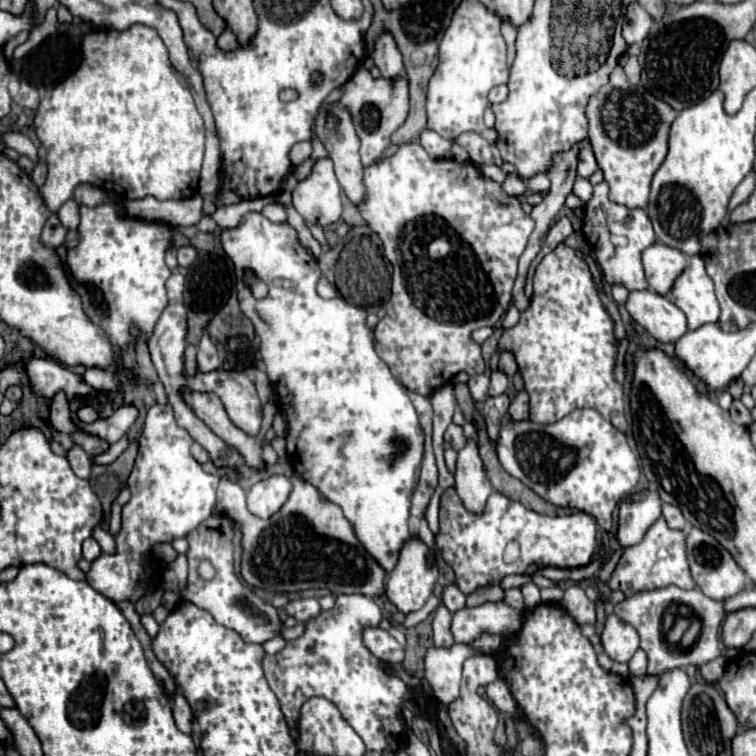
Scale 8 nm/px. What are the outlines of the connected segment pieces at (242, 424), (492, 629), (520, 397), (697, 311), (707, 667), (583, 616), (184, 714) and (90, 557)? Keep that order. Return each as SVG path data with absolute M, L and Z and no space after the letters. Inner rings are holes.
M217 369L217 371L211 371L211 373L197 373L195 377L189 377L189 385L197 393L205 393L205 391L215 393L221 399L221 403L225 405L225 411L227 411L229 419L239 429L243 429L249 435L257 435L259 433L259 427L261 427L261 401L259 401L255 383L243 371Z
M485 603L477 607L463 607L453 615L451 633L455 643L471 643L483 631L489 633L513 633L523 621L523 611L509 607L507 603Z
M519 391L517 397L511 401L509 415L511 415L511 419L515 419L515 421L529 419L529 395L527 395L525 391Z
M691 257L689 267L675 279L671 301L685 313L689 331L719 321L719 303L713 291L713 281L705 273L703 259Z
M717 657L717 659L713 659L713 661L705 663L705 665L701 665L701 667L699 667L701 677L703 677L707 683L715 683L715 681L719 681L721 673L725 671L725 661L727 661L725 657Z
M579 585L567 587L561 605L577 623L595 623L595 603L587 599L583 587Z
M175 693L171 699L171 709L173 709L173 719L177 723L177 727L183 733L191 733L191 723L193 723L193 713L189 703L185 701L185 697L181 693Z
M93 537L85 539L85 545L83 545L83 557L85 557L87 561L95 561L99 555L101 555L99 543L97 543Z

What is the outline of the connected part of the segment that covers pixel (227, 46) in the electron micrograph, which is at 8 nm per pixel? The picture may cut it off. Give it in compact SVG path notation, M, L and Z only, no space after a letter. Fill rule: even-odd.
M225 29L225 33L221 33L217 37L217 45L223 51L235 51L235 49L239 49L239 39L237 39L237 35L231 29Z

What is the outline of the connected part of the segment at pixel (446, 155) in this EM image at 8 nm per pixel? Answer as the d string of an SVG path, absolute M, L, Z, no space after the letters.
M425 131L425 133L421 133L419 143L423 145L423 149L425 149L433 159L451 159L451 157L453 157L453 155L451 155L451 145L453 145L453 141L441 137L441 135L435 133L435 131Z

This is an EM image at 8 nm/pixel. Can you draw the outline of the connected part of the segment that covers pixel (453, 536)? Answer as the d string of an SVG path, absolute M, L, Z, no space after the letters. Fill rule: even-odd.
M455 489L441 495L439 531L435 535L441 559L455 571L455 583L469 595L477 587L499 583L505 575L523 573L531 563L551 565L561 569L577 569L589 565L597 551L597 521L587 513L573 513L563 517L545 517L525 509L521 503L493 491L483 513L471 513L461 503ZM515 539L521 545L519 563L505 563L503 549Z

